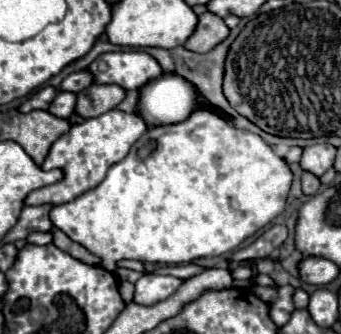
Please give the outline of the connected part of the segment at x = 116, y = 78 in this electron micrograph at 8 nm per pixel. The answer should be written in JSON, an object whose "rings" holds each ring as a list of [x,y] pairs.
{"rings":[[[107,52],[87,68],[97,84],[117,84],[123,90],[139,90],[145,82],[163,74],[159,62],[147,52]]]}

